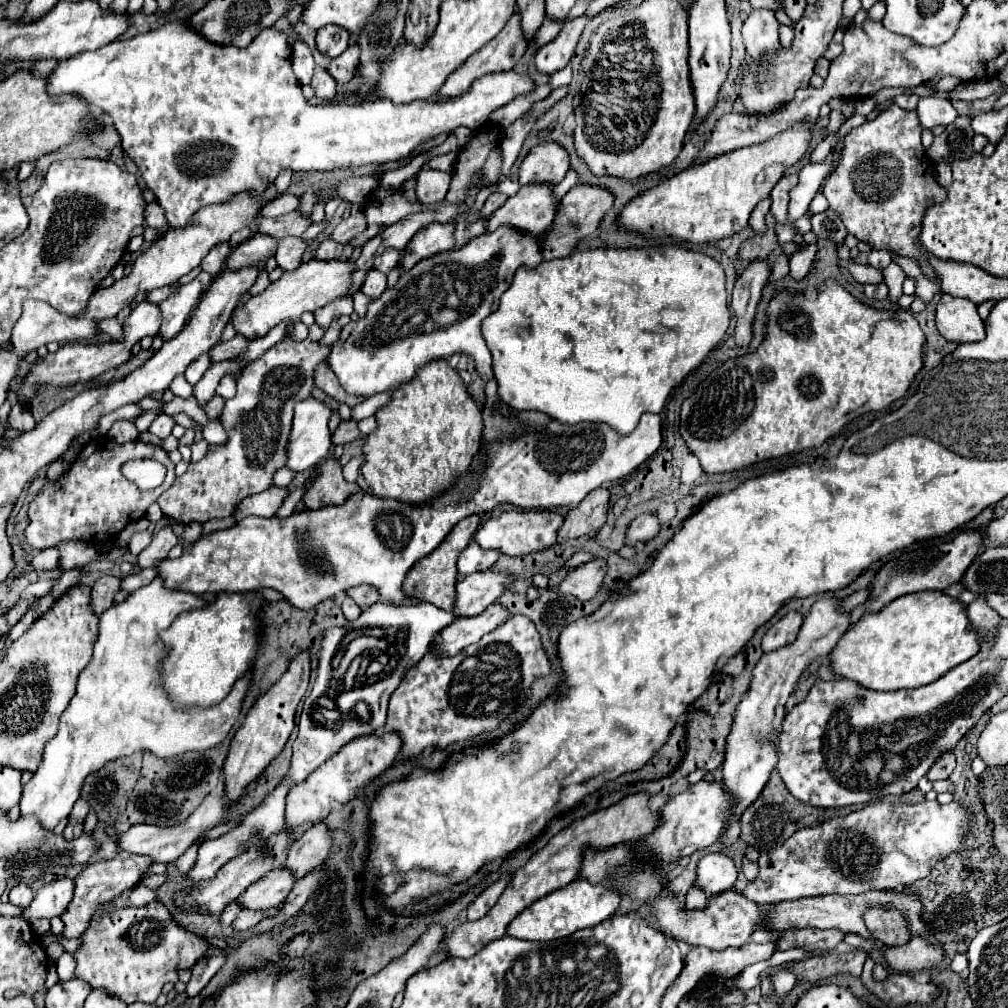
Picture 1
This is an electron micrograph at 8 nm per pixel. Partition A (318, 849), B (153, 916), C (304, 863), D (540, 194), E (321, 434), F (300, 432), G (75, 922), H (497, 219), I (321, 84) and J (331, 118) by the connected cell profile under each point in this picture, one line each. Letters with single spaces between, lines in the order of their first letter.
A C
B
D H
E F
G
I
J

